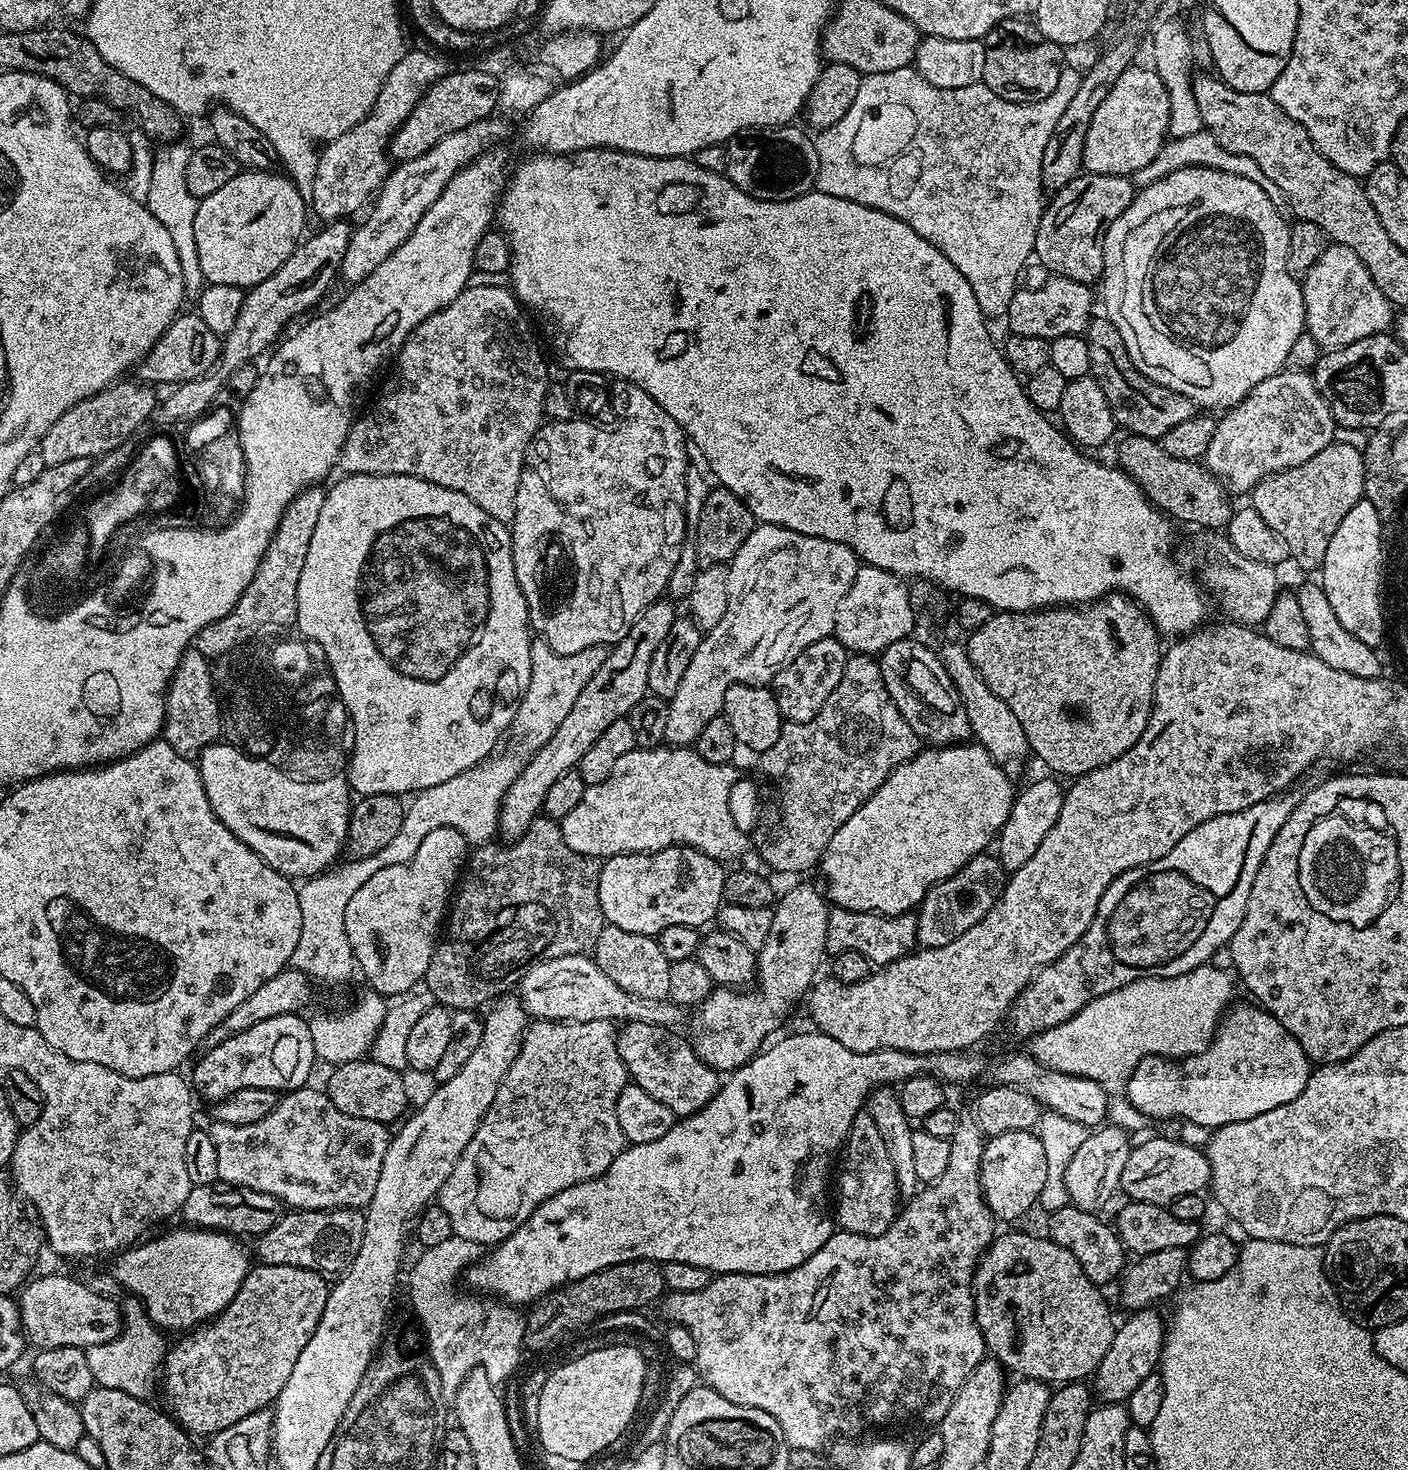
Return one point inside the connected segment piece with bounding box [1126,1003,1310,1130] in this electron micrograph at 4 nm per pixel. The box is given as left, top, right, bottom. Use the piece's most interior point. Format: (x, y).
(1252, 1064)

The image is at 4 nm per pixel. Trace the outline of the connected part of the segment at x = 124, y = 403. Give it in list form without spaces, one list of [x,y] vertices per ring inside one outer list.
[[[117,382],[103,388],[98,394],[78,402],[50,430],[46,430],[40,439],[38,450],[42,454],[45,465],[58,462],[74,462],[74,458],[86,458],[95,461],[95,456],[104,456],[112,452],[131,432],[136,432],[148,420],[148,415],[158,408],[158,396],[151,387],[143,382],[124,384]]]

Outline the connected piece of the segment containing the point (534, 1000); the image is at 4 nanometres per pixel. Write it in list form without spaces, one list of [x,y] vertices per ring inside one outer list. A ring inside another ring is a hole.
[[[558,956],[537,961],[524,973],[518,998],[525,1011],[533,1019],[542,1022],[570,1023],[598,1022],[650,1022],[654,1026],[675,1029],[676,1024],[686,1020],[685,1009],[671,1000],[651,1000],[626,994],[622,986],[616,985],[607,974],[596,965],[595,959],[588,956]]]

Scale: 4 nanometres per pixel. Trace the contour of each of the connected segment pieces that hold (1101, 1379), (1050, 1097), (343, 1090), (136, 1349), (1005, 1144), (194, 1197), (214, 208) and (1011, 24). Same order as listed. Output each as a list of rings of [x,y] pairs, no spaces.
[[[1155,1307],[1142,1308],[1131,1313],[1132,1316],[1123,1325],[1117,1327],[1114,1338],[1110,1342],[1110,1350],[1106,1350],[1106,1358],[1096,1367],[1096,1371],[1090,1380],[1090,1387],[1097,1401],[1106,1404],[1124,1404],[1134,1394],[1134,1390],[1151,1372],[1157,1371],[1160,1363],[1160,1355],[1164,1349],[1164,1337],[1166,1335],[1166,1320],[1156,1313]]]
[[[1030,1054],[1024,1056],[1004,1056],[992,1068],[991,1083],[1005,1088],[1018,1088],[1030,1094],[1040,1103],[1041,1109],[1056,1112],[1062,1118],[1068,1118],[1081,1129],[1091,1130],[1101,1127],[1108,1120],[1110,1103],[1109,1089],[1090,1078],[1050,1070],[1045,1064],[1039,1064]]]
[[[371,1058],[337,1064],[331,1071],[326,1095],[338,1110],[342,1110],[342,1114],[350,1114],[350,1118],[366,1118],[370,1122],[378,1122],[385,1126],[391,1125],[391,1120],[399,1121],[405,1115],[408,1088],[404,1085],[404,1076],[401,1073],[382,1066]]]
[[[129,1297],[128,1302],[124,1302],[121,1307],[121,1332],[110,1342],[100,1343],[98,1346],[88,1348],[86,1353],[87,1362],[90,1365],[90,1374],[93,1381],[99,1387],[110,1390],[122,1390],[139,1400],[148,1400],[151,1392],[158,1388],[158,1377],[162,1372],[163,1356],[167,1352],[167,1343],[164,1344],[163,1333],[150,1320],[148,1312],[143,1304],[136,1297]]]
[[[1029,1130],[991,1137],[984,1145],[980,1181],[982,1182],[984,1200],[990,1206],[992,1215],[996,1217],[997,1221],[1020,1220],[1032,1207],[1035,1209],[1042,1194],[1042,1188],[1046,1184],[1046,1153],[1037,1133]]]
[[[194,1184],[182,1209],[183,1223],[194,1228],[210,1228],[214,1232],[227,1232],[237,1238],[261,1236],[270,1226],[280,1221],[282,1205],[278,1198],[262,1194],[257,1188],[236,1188],[232,1184]]]
[[[241,170],[237,172],[234,178],[230,178],[230,182],[226,182],[226,186],[222,186],[222,190],[214,190],[214,194],[199,201],[197,213],[194,214],[194,243],[198,246],[198,266],[202,266],[205,281],[208,284],[234,286],[241,290],[253,288],[258,282],[266,282],[266,278],[270,278],[270,274],[274,274],[274,270],[278,270],[278,266],[282,266],[282,262],[286,262],[286,258],[290,258],[290,254],[300,243],[306,232],[304,218],[309,214],[309,209],[306,207],[306,197],[299,192],[298,186],[287,175],[276,170]]]
[[[1024,18],[1004,20],[988,32],[982,43],[986,54],[982,82],[994,90],[998,98],[1029,104],[1046,98],[1053,92],[1054,86],[1058,86],[1058,78],[1066,66],[1065,49],[1043,36],[1035,23],[1028,21],[1027,24]]]

